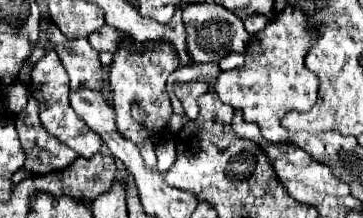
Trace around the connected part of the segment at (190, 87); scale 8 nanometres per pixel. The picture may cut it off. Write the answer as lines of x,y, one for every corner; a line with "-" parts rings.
186,81
186,83
174,83
174,95
180,99
184,113
188,119
196,119
198,115
198,103
196,99
200,95
208,93
208,83
204,81

